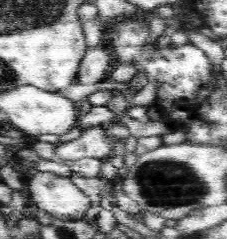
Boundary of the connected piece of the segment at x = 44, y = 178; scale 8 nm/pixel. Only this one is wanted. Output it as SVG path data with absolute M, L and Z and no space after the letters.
M36 171L29 181L29 209L44 209L51 217L79 221L91 207L89 197L71 178Z

